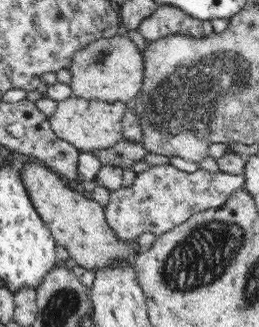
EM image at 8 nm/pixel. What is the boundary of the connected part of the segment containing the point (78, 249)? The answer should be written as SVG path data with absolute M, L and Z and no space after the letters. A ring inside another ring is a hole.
M31 161L25 162L16 171L28 191L34 209L50 229L56 244L68 250L69 258L72 258L76 265L96 271L112 262L130 262L130 256L134 252L140 253L143 250L138 247L138 243L126 243L118 239L106 223L102 205L94 199L85 198L81 191L72 189L58 173Z

